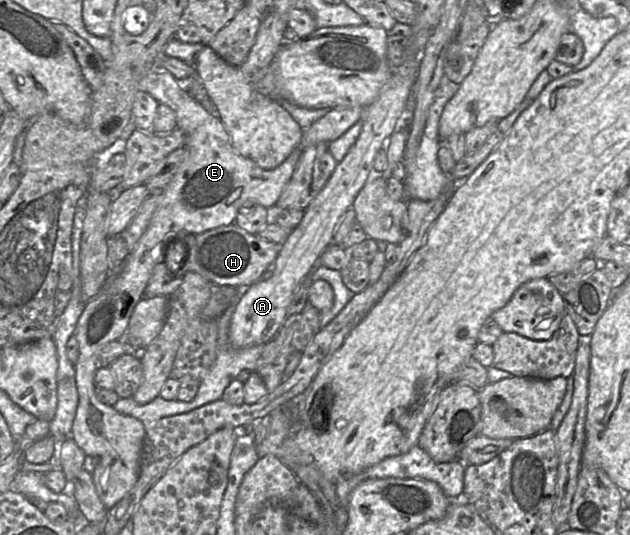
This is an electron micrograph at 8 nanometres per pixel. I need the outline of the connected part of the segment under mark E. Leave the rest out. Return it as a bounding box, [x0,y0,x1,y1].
[70,67,364,509]

